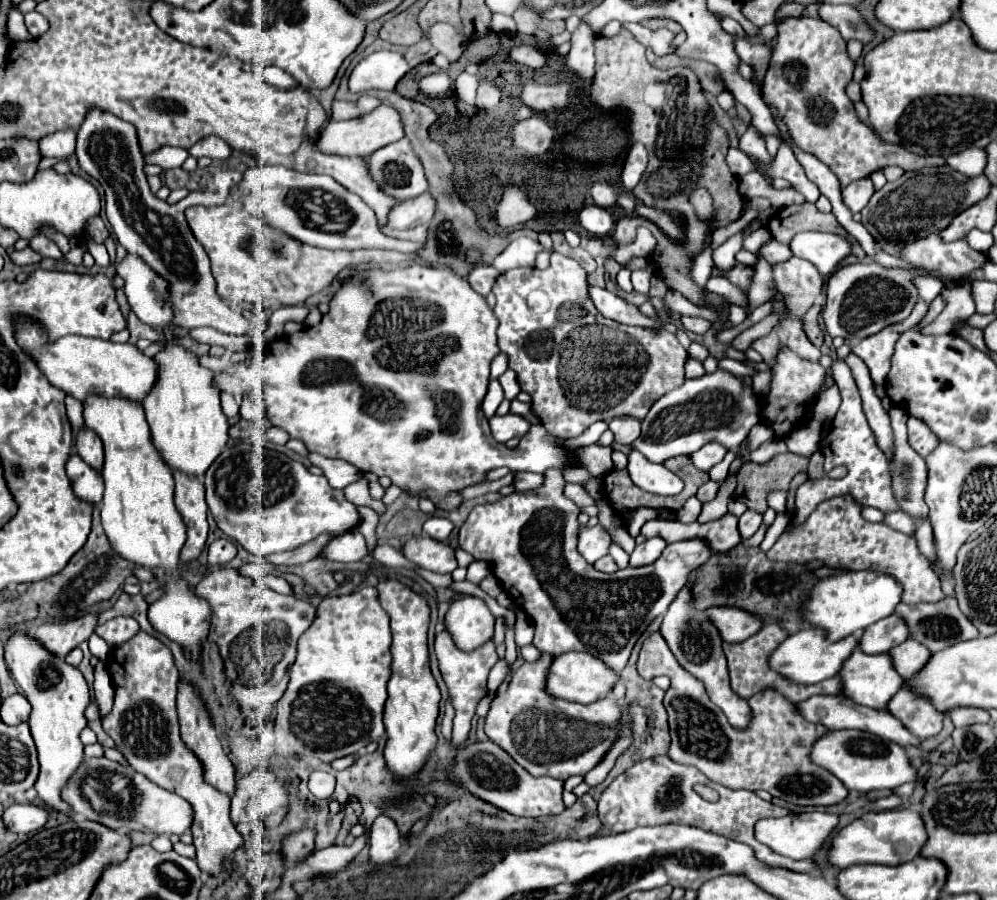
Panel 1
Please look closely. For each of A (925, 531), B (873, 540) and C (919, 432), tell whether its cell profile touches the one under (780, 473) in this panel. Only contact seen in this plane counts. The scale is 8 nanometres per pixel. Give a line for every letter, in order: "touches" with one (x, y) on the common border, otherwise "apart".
A: apart
B: apart
C: apart

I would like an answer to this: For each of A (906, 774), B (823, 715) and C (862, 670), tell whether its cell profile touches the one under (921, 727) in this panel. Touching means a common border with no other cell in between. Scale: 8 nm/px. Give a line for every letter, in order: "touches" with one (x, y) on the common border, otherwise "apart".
A: apart
B: touches (904, 724)
C: touches (894, 694)

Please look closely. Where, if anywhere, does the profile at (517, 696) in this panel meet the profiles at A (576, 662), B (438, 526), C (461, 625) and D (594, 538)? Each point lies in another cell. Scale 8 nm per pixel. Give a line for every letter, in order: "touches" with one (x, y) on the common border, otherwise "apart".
A: touches (561, 697)
B: apart
C: apart
D: apart

